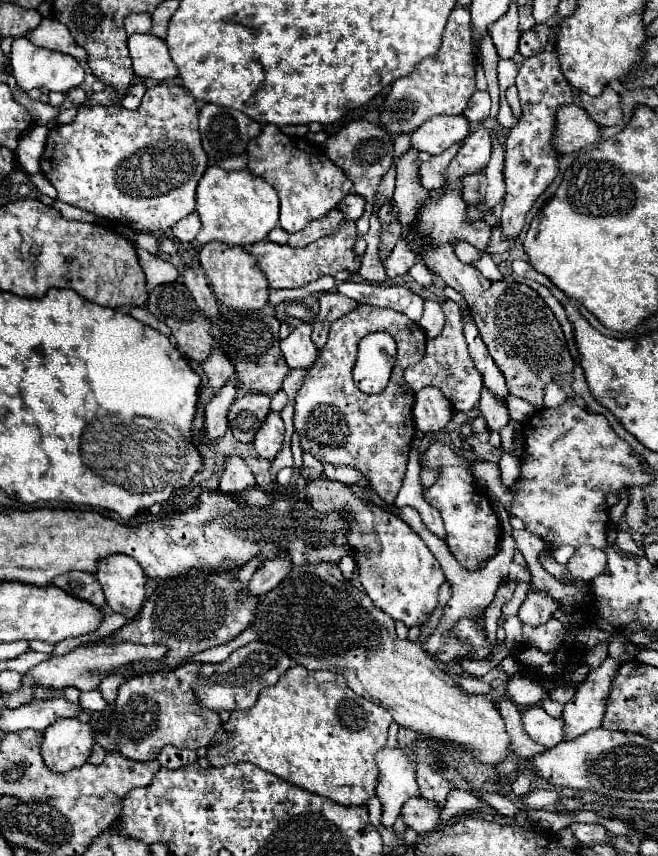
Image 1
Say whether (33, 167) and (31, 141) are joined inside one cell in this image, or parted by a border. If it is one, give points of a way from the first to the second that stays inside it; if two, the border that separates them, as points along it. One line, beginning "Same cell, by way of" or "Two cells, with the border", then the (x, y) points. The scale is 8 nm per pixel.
Same cell, by way of (22, 154)

